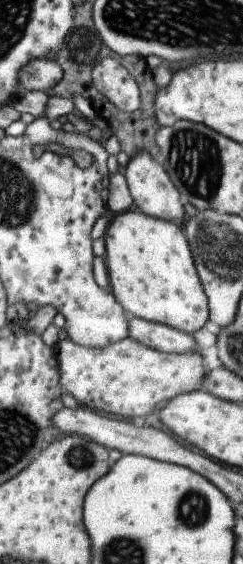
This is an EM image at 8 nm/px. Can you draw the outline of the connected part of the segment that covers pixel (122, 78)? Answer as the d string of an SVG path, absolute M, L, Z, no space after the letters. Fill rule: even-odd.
M111 56L97 59L91 69L91 80L95 89L123 113L128 114L141 107L137 81L117 59L111 59Z

